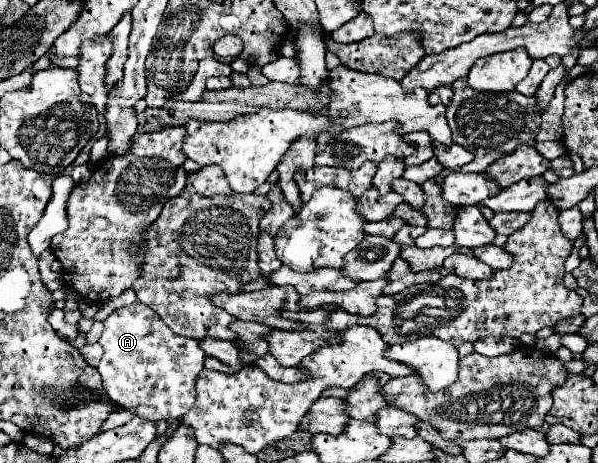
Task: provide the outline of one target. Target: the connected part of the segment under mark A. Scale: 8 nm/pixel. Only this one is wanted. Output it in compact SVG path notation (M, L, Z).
M146 304L114 310L104 322L98 344L104 348L98 372L104 392L112 402L150 422L182 418L196 400L194 382L204 368L198 340L176 336Z

